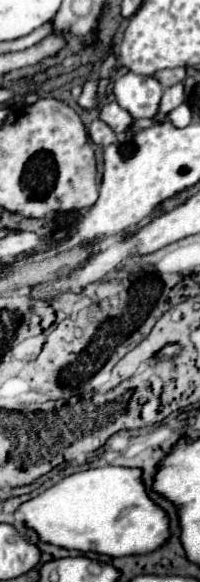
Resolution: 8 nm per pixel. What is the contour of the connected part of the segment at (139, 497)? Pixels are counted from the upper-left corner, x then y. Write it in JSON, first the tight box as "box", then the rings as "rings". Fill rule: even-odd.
{"box":[18,467,168,557],"rings":[[[100,467],[88,469],[74,475],[64,477],[44,493],[36,495],[30,501],[24,501],[18,507],[18,513],[26,527],[34,529],[38,539],[62,549],[80,551],[80,553],[102,553],[108,557],[124,557],[124,555],[142,555],[158,549],[168,539],[168,517],[166,513],[156,507],[142,481],[140,469],[126,469],[126,467]]]}

